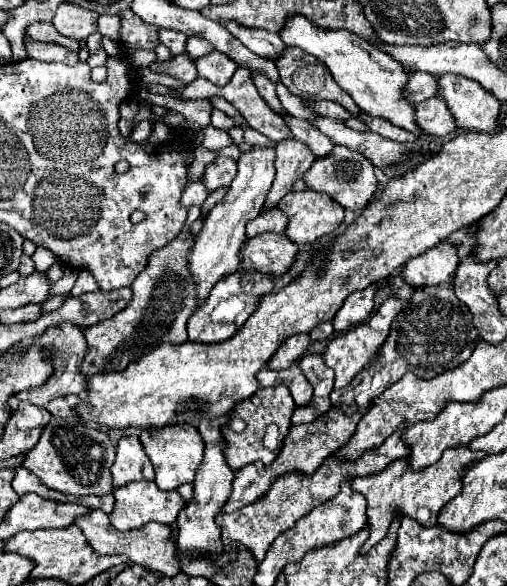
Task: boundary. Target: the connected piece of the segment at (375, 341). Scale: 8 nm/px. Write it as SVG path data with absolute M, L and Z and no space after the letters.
M389 297L365 323L357 325L355 329L349 329L349 331L337 335L337 337L329 343L329 347L327 347L325 355L323 355L323 359L325 359L327 367L331 367L331 369L335 371L335 389L347 387L347 385L353 381L353 377L359 375L359 373L365 369L365 365L377 355L379 347L383 345L383 341L385 341L387 335L389 335L391 321L395 319L395 315L397 315L399 311L401 311L401 301L395 299L395 297Z

